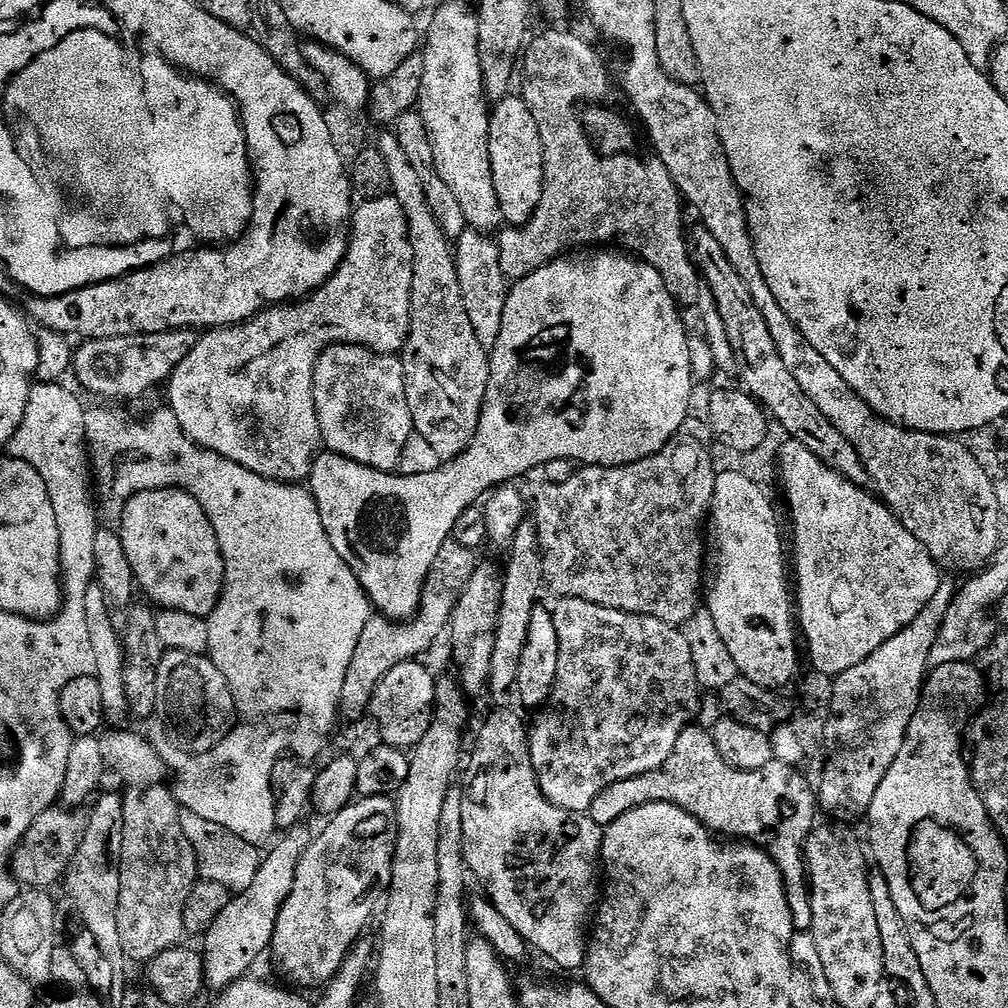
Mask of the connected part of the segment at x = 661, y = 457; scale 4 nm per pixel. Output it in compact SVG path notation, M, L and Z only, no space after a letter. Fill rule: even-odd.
M667 444L663 450L644 460L635 460L632 464L624 464L621 468L598 468L584 466L573 474L569 480L561 484L552 484L536 500L536 540L540 543L540 561L544 571L544 583L547 591L557 592L557 597L565 600L581 600L594 606L606 606L610 610L622 610L639 616L658 618L673 626L683 626L697 612L702 604L702 588L700 592L700 567L704 564L704 544L706 548L706 521L710 516L712 495L718 475L712 469L712 460L696 444Z

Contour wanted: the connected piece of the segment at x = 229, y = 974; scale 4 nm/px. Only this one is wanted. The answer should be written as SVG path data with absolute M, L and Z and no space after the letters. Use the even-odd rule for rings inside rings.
M298 830L289 831L263 860L259 863L259 868L252 884L242 893L237 893L230 903L222 910L215 922L210 925L204 934L206 939L206 950L204 949L205 961L205 981L218 990L231 984L235 980L243 979L247 972L258 960L258 958L271 947L274 926L277 925L278 914L286 898L292 893L294 878L297 874L298 862L303 856L306 842Z

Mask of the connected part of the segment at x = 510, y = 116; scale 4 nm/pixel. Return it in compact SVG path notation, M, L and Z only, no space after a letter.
M509 94L491 109L488 118L488 141L490 142L490 166L494 174L494 190L498 196L504 224L523 226L534 214L542 196L544 155L542 138L534 118L519 95Z

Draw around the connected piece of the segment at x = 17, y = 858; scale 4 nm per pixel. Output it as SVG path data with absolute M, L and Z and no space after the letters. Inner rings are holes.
M56 811L43 812L34 822L34 826L26 830L26 834L20 839L20 845L13 851L10 872L17 885L24 887L25 884L28 887L25 889L52 890L48 889L52 887L55 889L63 880L67 868L72 865L74 854L84 837L88 816L83 811Z

